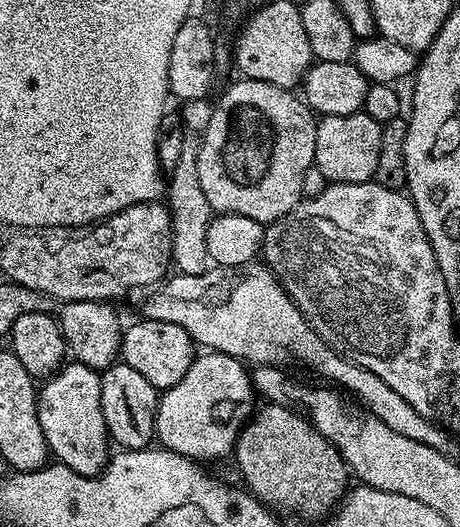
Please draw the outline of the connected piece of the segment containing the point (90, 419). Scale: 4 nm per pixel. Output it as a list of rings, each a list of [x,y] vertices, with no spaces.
[[[76,362],[64,363],[59,371],[42,381],[37,392],[37,418],[45,430],[50,455],[64,464],[68,473],[98,476],[107,467],[109,437],[101,410],[100,373]]]

